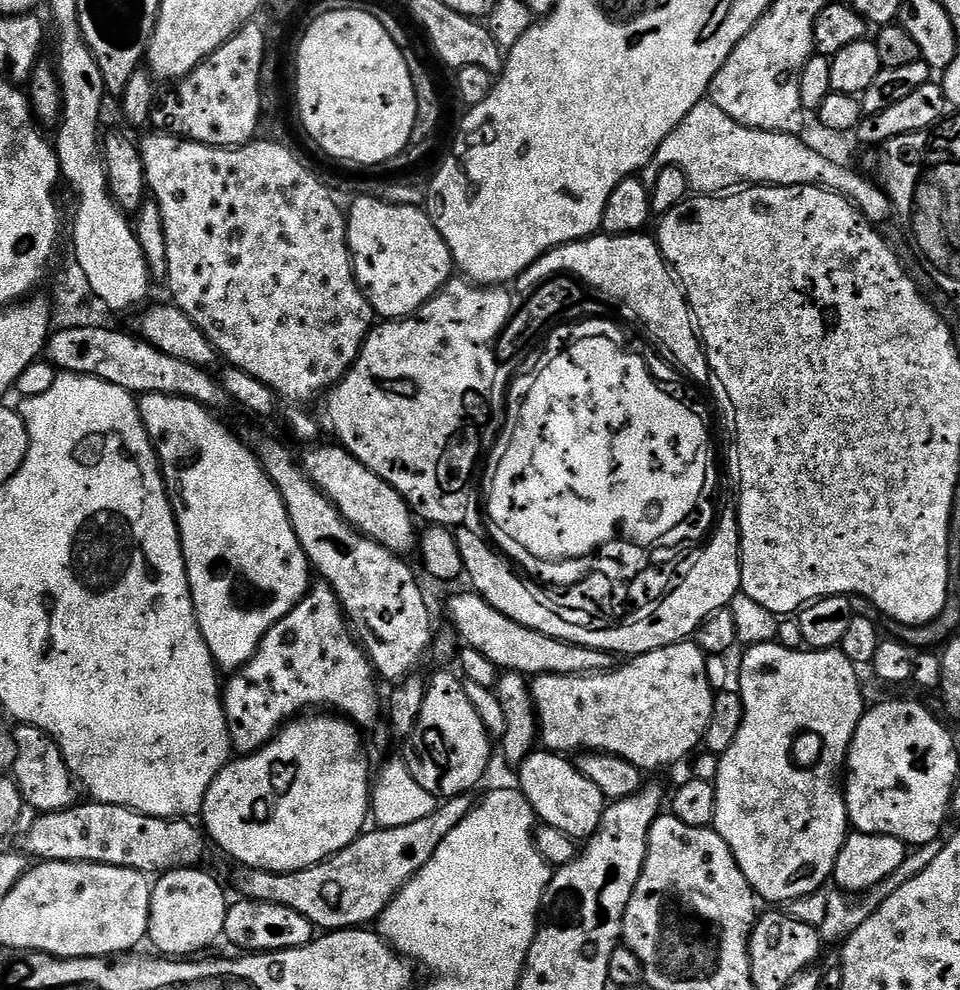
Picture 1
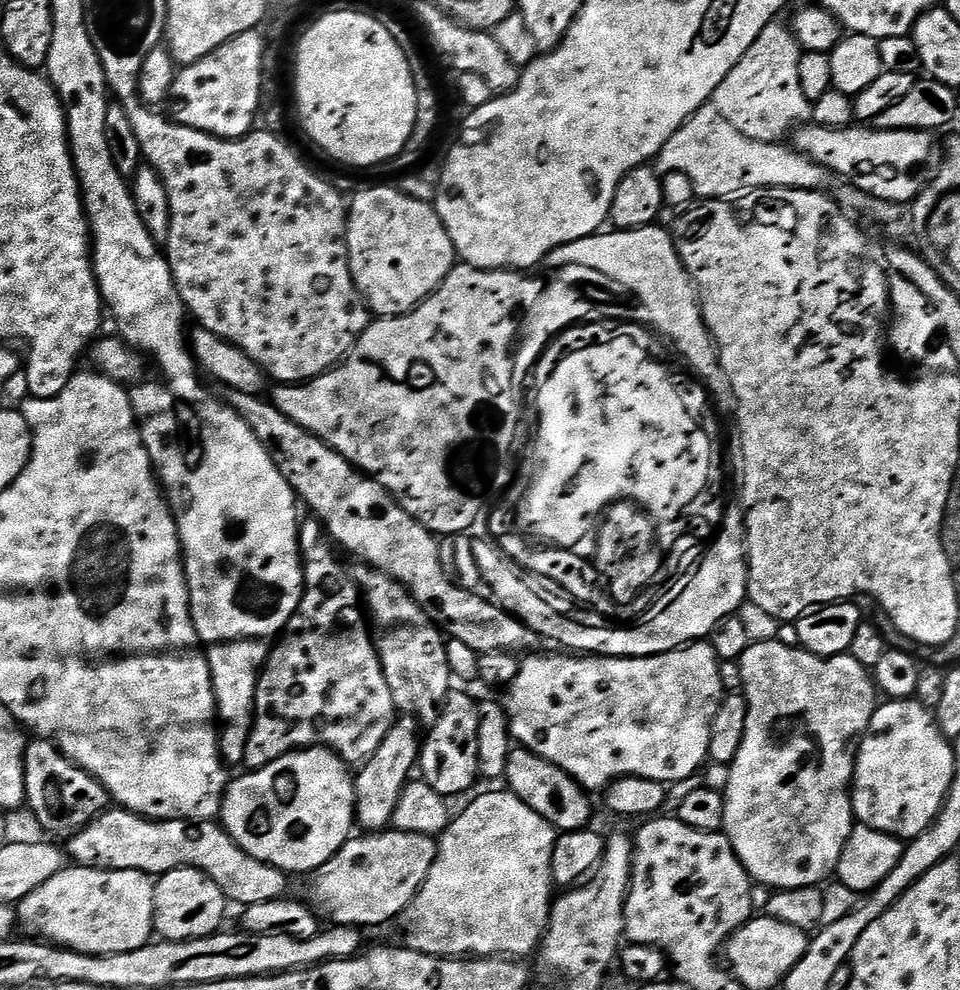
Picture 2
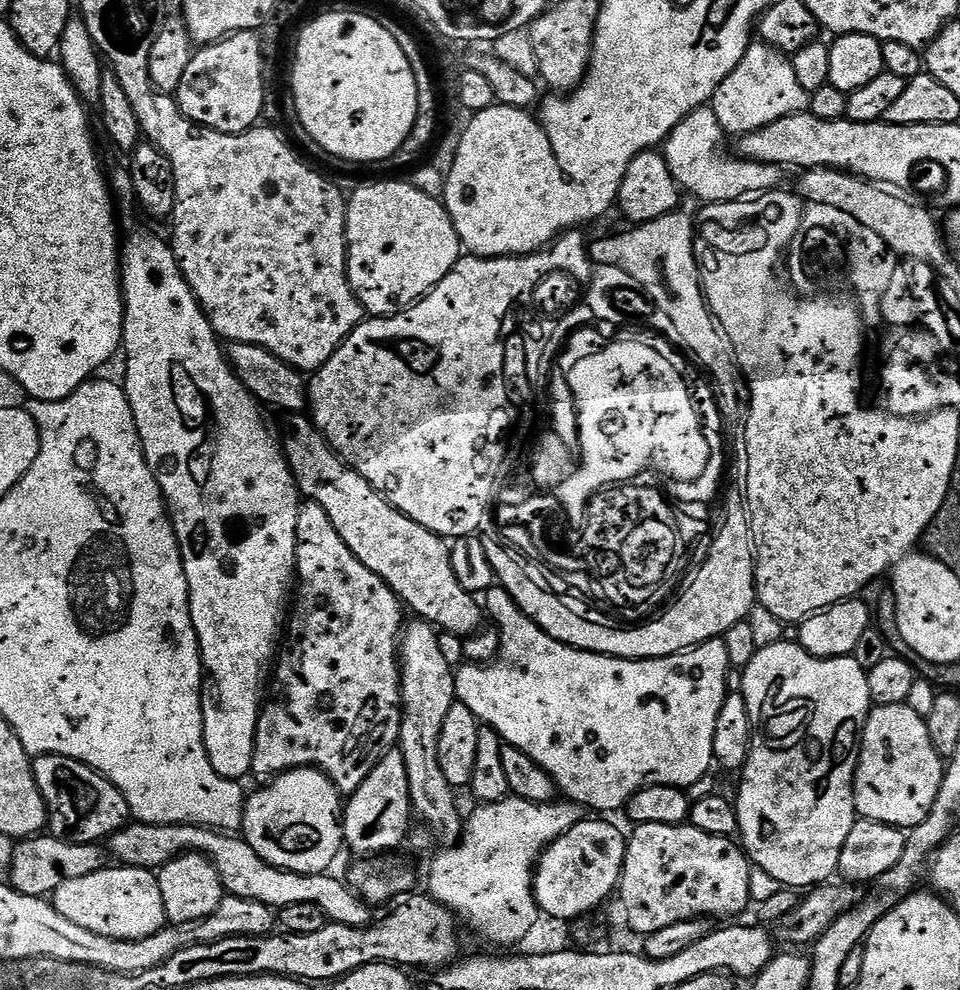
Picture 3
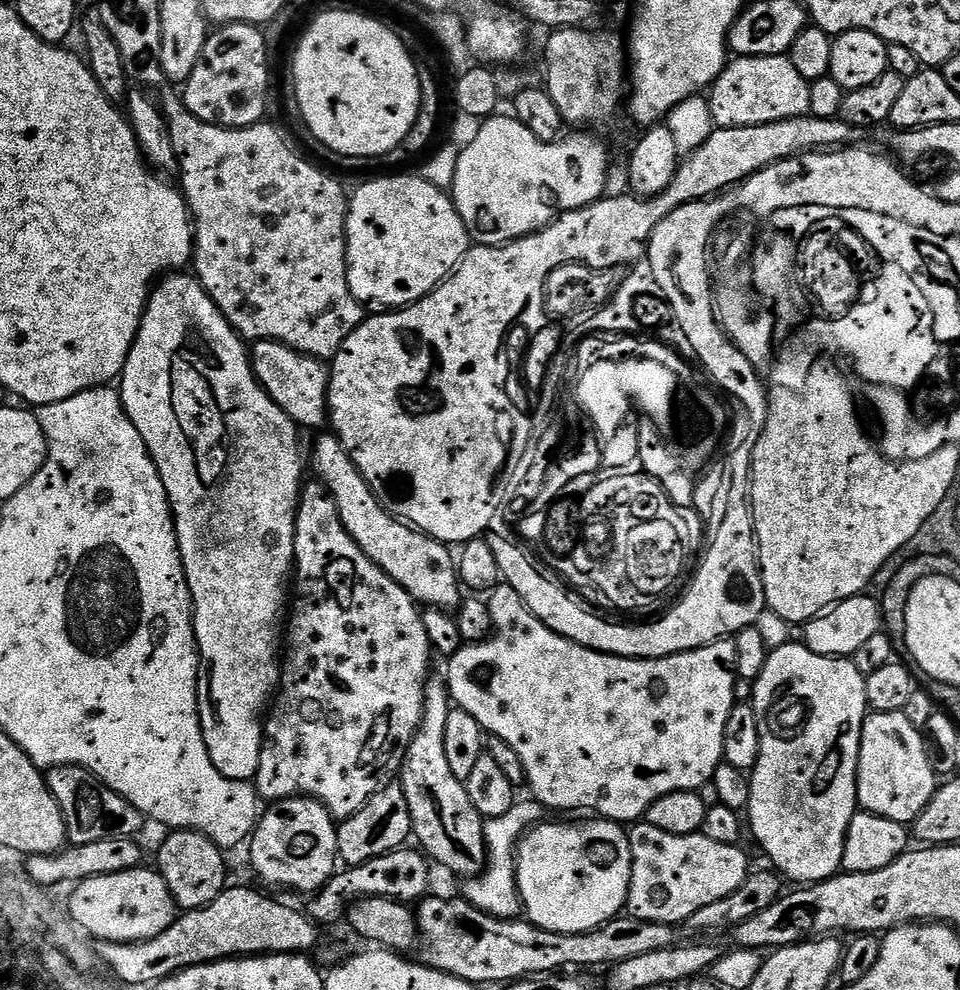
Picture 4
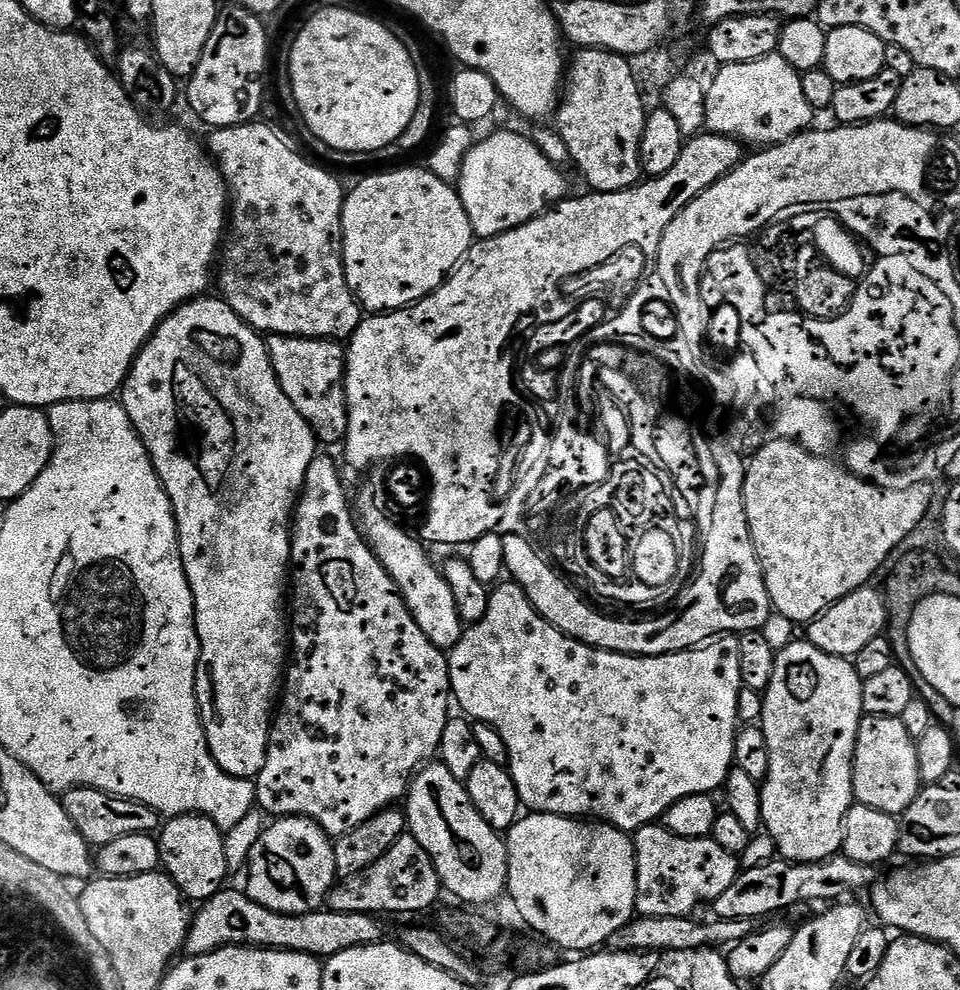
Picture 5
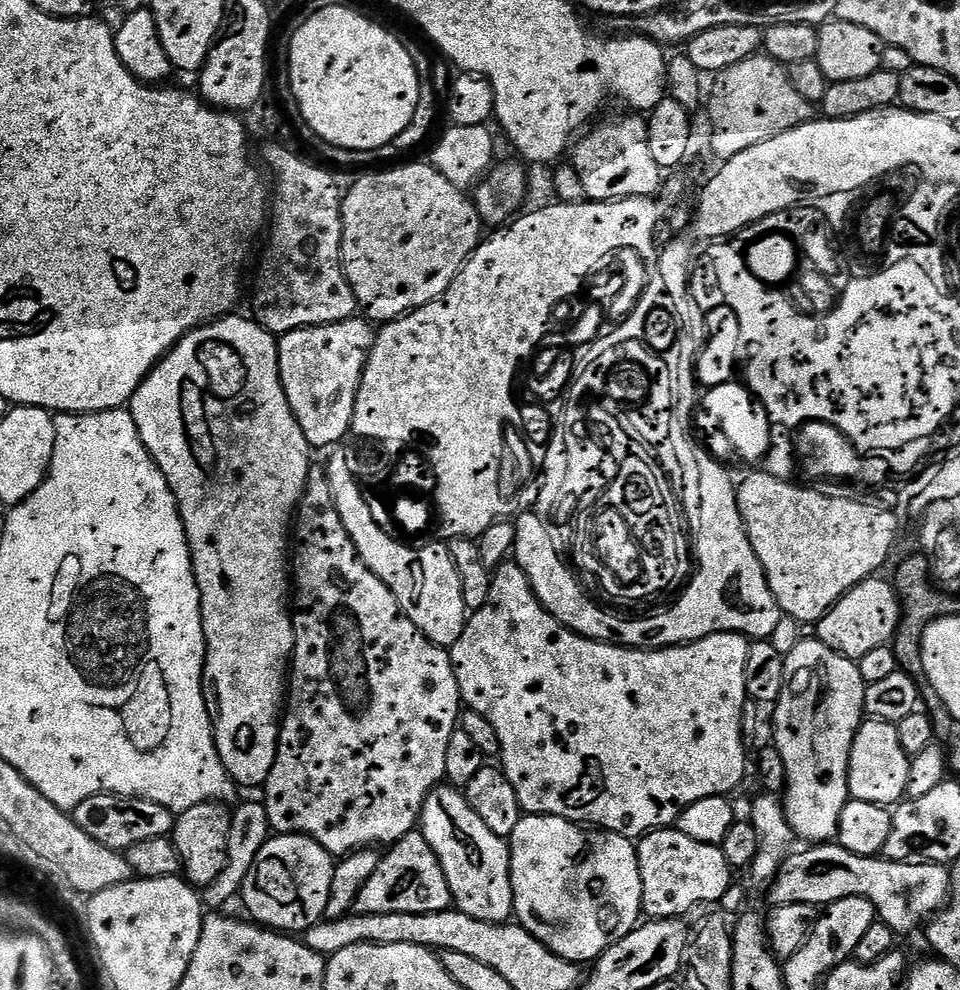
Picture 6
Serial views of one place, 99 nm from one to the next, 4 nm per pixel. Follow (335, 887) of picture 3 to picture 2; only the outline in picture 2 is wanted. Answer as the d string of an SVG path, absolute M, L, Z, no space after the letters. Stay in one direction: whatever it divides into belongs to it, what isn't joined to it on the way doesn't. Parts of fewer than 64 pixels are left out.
M119 806L107 812L100 813L94 822L90 822L78 834L67 837L66 852L72 856L81 868L101 868L102 870L138 870L146 872L153 878L159 878L170 870L179 868L197 868L202 870L222 890L225 901L232 900L239 906L270 902L289 895L289 873L281 868L270 866L242 850L234 838L225 830L224 825L216 820L149 820L147 816L140 816L137 812L127 811Z

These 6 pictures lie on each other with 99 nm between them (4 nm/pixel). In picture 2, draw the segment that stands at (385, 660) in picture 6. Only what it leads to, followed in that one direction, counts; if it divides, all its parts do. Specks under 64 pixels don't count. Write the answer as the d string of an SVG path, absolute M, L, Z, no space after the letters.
M308 518L308 521L303 521L300 524L300 554L304 565L305 594L300 600L298 610L290 618L290 622L284 627L284 631L280 633L275 643L271 645L268 660L264 663L263 668L260 669L260 677L256 683L256 711L244 754L243 767L245 769L251 770L253 768L261 768L262 766L270 766L270 762L282 758L288 752L299 752L301 748L319 747L331 748L349 766L359 766L372 757L374 750L378 750L379 743L386 738L387 732L398 717L398 709L394 698L390 694L390 686L386 686L386 674L382 670L380 655L377 654L376 646L372 642L369 621L358 603L358 585L350 575L350 572L347 572L340 565L340 560L336 557L335 551L337 552L337 549L330 543L329 537L326 535L319 520Z

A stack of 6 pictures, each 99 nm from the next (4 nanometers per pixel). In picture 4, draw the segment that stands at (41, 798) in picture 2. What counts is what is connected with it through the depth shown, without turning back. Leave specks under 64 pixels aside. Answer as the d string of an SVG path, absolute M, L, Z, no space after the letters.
M73 764L49 768L46 779L50 794L58 802L60 813L64 816L69 845L102 842L102 838L130 840L139 837L139 832L143 830L144 824L146 825L146 817L134 805L128 800L123 800L113 788L105 786L84 768L76 768Z

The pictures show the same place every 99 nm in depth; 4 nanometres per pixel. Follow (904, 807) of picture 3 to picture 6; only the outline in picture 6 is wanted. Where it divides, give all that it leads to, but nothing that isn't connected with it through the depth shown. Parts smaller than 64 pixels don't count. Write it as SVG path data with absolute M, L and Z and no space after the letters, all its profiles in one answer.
M865 719L850 750L848 763L848 795L862 802L874 802L885 806L896 806L905 799L910 783L912 761L902 748L896 724L886 720Z

